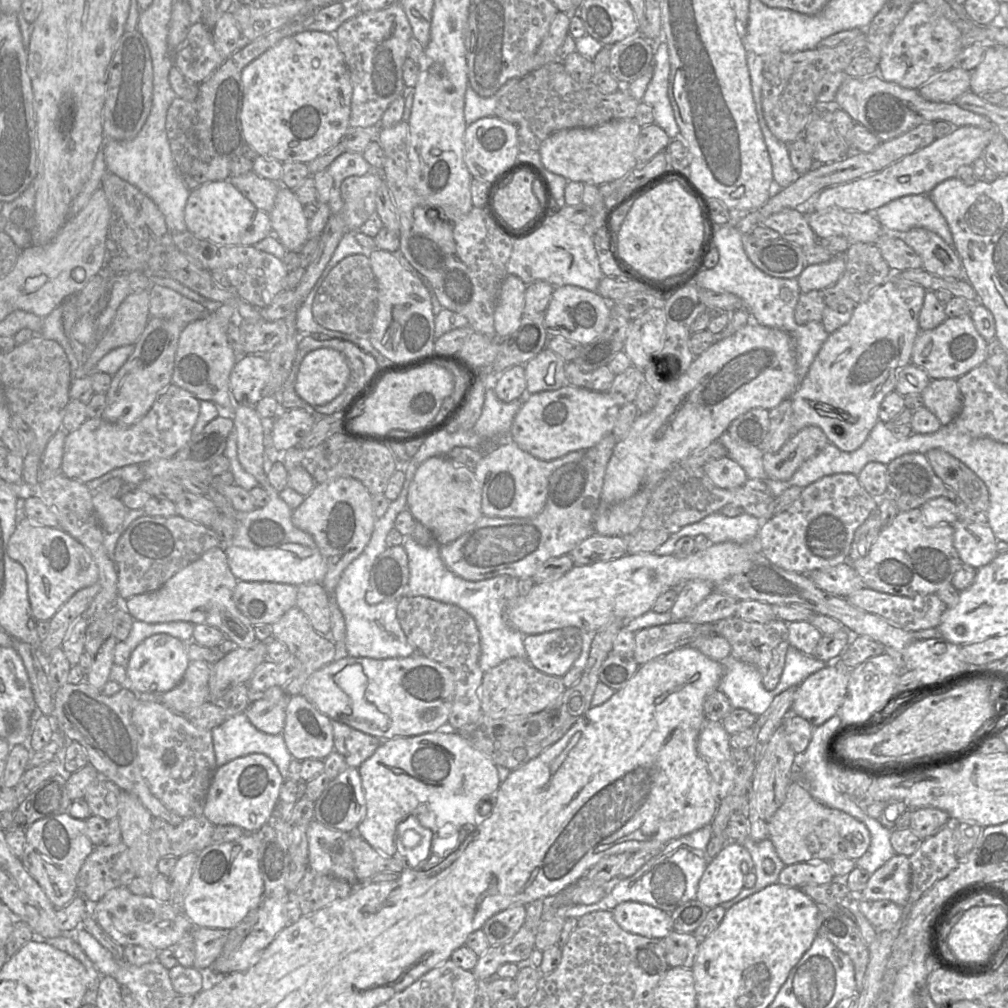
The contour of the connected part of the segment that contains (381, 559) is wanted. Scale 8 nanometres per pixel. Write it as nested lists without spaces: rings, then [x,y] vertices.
[[[388,547],[373,563],[366,602],[375,605],[382,601],[399,600],[406,595],[409,576],[408,556],[404,547]]]

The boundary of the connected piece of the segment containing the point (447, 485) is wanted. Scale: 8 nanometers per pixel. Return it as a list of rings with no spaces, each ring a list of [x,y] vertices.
[[[434,456],[421,463],[410,483],[407,493],[407,509],[415,520],[422,523],[435,538],[437,544],[446,545],[462,536],[482,516],[482,485],[474,471],[464,465],[459,465],[446,456]]]

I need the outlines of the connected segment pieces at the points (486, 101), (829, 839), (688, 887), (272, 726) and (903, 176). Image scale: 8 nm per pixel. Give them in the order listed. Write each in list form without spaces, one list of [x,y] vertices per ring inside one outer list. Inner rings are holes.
[[[512,78],[491,97],[479,96],[468,84],[465,92],[464,118],[470,125],[480,118],[494,116],[494,111],[499,99],[507,94],[519,82],[518,78]]]
[[[793,780],[786,797],[769,823],[768,838],[783,863],[814,862],[834,858],[860,858],[869,848],[871,835],[864,823],[814,799],[801,780]]]
[[[710,825],[667,843],[655,856],[646,862],[636,873],[621,879],[619,883],[600,901],[594,904],[576,904],[561,907],[556,916],[565,920],[599,910],[613,910],[624,901],[645,903],[666,912],[673,912],[680,905],[696,899],[700,878],[712,860],[707,853],[707,845],[713,836]]]
[[[254,697],[245,711],[250,722],[267,734],[281,734],[286,721],[285,705]]]
[[[960,126],[942,138],[936,138],[930,145],[884,168],[866,178],[838,184],[819,193],[815,210],[837,206],[844,210],[867,213],[874,211],[892,200],[907,195],[929,194],[939,183],[954,178],[958,169],[983,156],[993,132],[975,126]]]

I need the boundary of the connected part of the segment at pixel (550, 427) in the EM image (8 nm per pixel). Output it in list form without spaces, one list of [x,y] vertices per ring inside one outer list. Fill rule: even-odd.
[[[572,385],[531,394],[513,419],[509,437],[522,450],[548,461],[570,452],[588,449],[611,433],[619,406],[608,392],[596,392]]]

